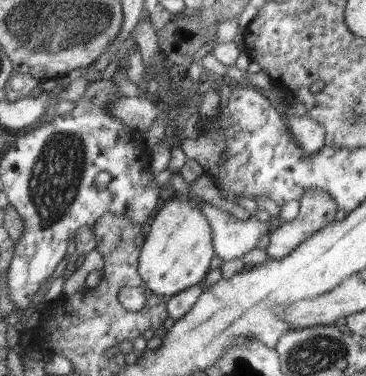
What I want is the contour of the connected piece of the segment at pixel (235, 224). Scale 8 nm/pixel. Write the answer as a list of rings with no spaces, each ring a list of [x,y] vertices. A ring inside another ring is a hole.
[[[192,199],[188,202],[200,208],[209,219],[214,251],[224,262],[238,260],[252,251],[258,245],[261,235],[270,234],[276,224],[273,220],[260,222],[254,217],[243,221],[208,202],[204,201],[200,206]]]

